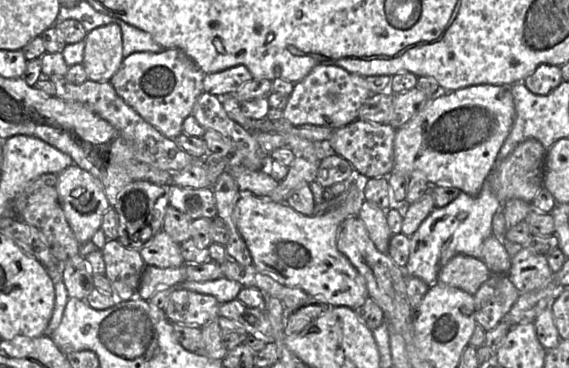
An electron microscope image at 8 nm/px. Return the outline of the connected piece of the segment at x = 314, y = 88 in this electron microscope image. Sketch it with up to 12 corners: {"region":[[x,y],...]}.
{"region":[[319,64],[294,83],[283,118],[340,128],[372,94],[365,77]]}

